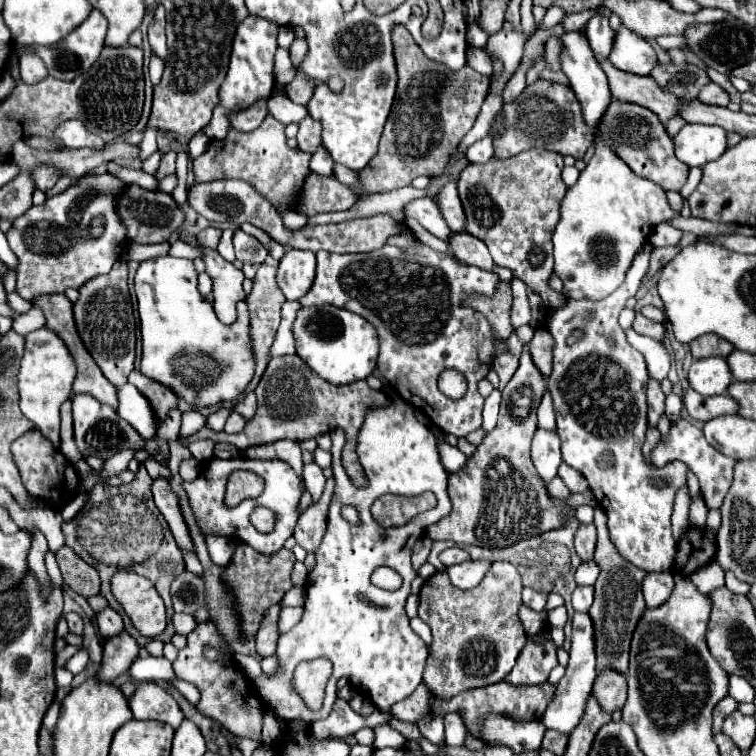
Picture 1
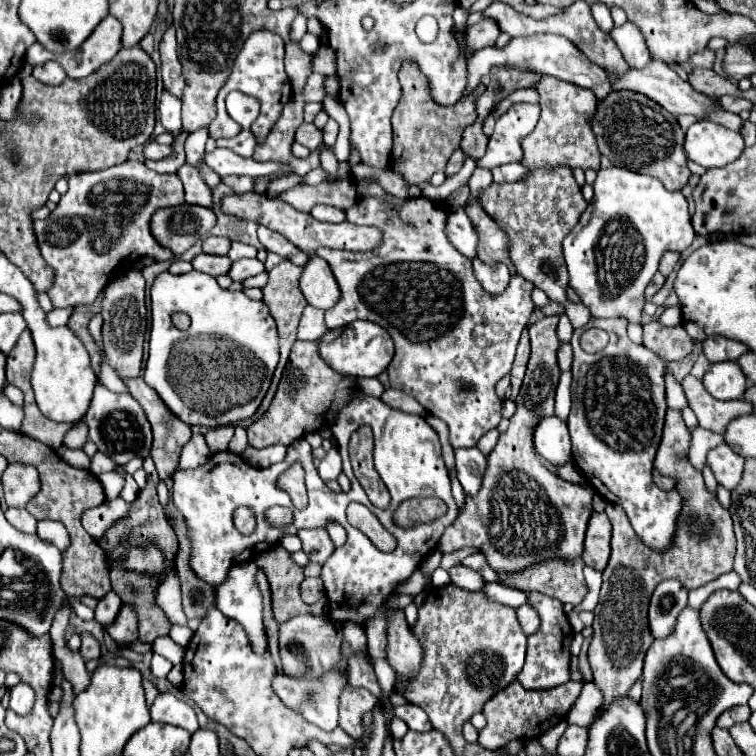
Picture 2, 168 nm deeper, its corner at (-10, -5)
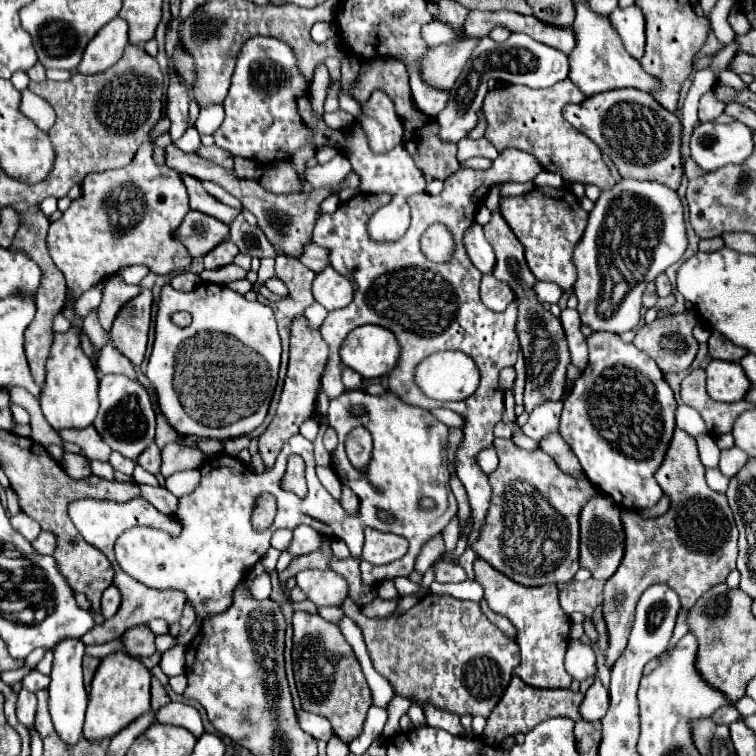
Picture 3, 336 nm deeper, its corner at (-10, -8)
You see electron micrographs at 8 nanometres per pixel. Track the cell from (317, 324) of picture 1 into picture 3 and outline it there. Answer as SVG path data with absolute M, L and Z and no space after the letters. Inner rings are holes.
M361 325L353 329L339 349L341 363L357 371L363 379L387 375L399 357L395 335L379 325Z

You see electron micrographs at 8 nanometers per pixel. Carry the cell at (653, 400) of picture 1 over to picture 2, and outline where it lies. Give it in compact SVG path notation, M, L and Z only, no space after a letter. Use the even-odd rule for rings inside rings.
M667 410L667 418L665 418L665 428L663 428L663 438L661 438L661 446L657 450L655 456L655 468L657 472L661 472L663 476L673 478L675 490L681 492L683 498L683 508L679 512L679 524L677 524L677 532L675 532L675 544L669 550L663 552L655 552L651 548L647 548L639 536L635 536L635 530L631 528L631 522L627 520L627 514L623 512L623 508L619 508L617 504L607 504L605 512L613 524L613 540L611 540L611 558L609 564L603 572L603 586L601 586L601 598L599 604L595 608L595 622L593 622L593 640L589 646L589 662L591 662L591 670L593 670L593 682L601 688L601 692L605 694L605 706L611 704L611 700L615 696L627 694L629 688L633 686L633 682L637 678L641 678L641 668L643 668L643 658L645 652L649 650L649 646L653 644L653 636L649 632L649 624L647 624L647 606L649 606L649 598L651 592L655 590L655 586L663 580L675 578L679 580L685 588L693 590L693 588L701 588L705 584L709 584L711 580L717 580L721 574L731 572L733 570L733 556L735 556L735 534L733 534L733 520L729 516L729 510L723 508L717 500L717 496L713 492L707 490L703 476L699 470L695 470L689 462L689 440L691 440L691 432L685 426L681 412L675 410Z

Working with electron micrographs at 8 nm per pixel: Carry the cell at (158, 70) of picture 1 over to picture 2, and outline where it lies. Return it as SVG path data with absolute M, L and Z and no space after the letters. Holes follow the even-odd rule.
M163 92L159 102L159 118L167 132L179 132L181 126L181 102L177 98L169 96L169 92Z

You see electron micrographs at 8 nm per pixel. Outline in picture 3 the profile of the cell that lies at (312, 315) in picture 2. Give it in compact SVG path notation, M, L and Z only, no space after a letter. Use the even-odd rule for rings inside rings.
M313 303L303 313L303 317L307 319L307 323L309 323L311 329L319 329L321 323L323 323L323 319L325 319L325 315L327 315L327 309L323 309L319 303Z

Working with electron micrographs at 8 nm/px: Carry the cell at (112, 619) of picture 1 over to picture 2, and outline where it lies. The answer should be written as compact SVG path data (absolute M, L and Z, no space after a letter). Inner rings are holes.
M109 592L107 596L103 596L95 608L95 620L101 624L101 626L109 626L117 614L119 614L119 608L121 608L121 598L115 594L115 592Z

